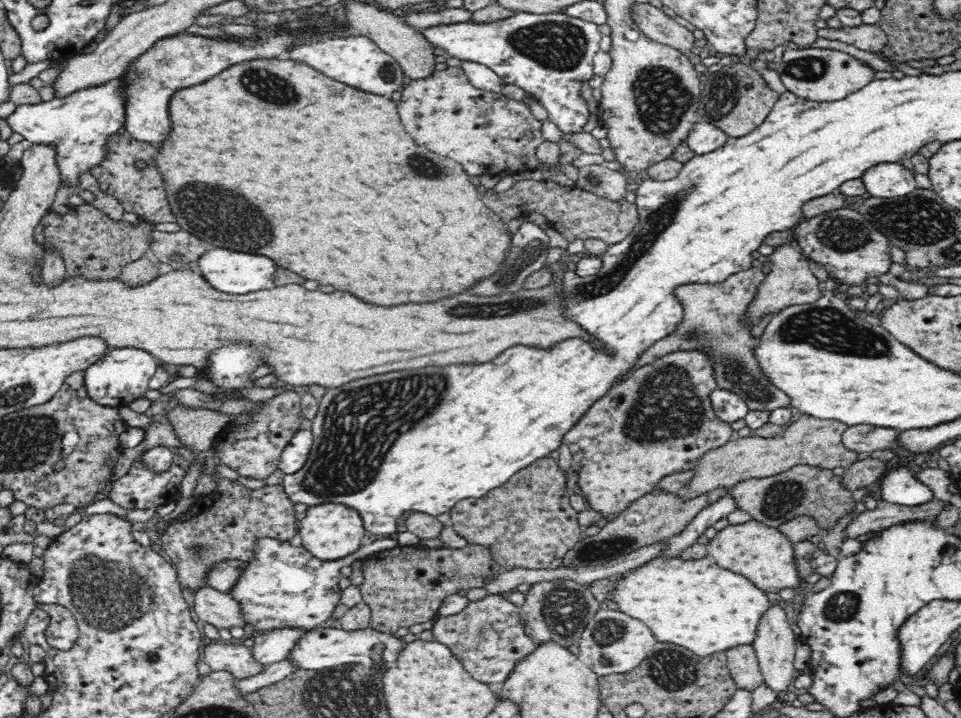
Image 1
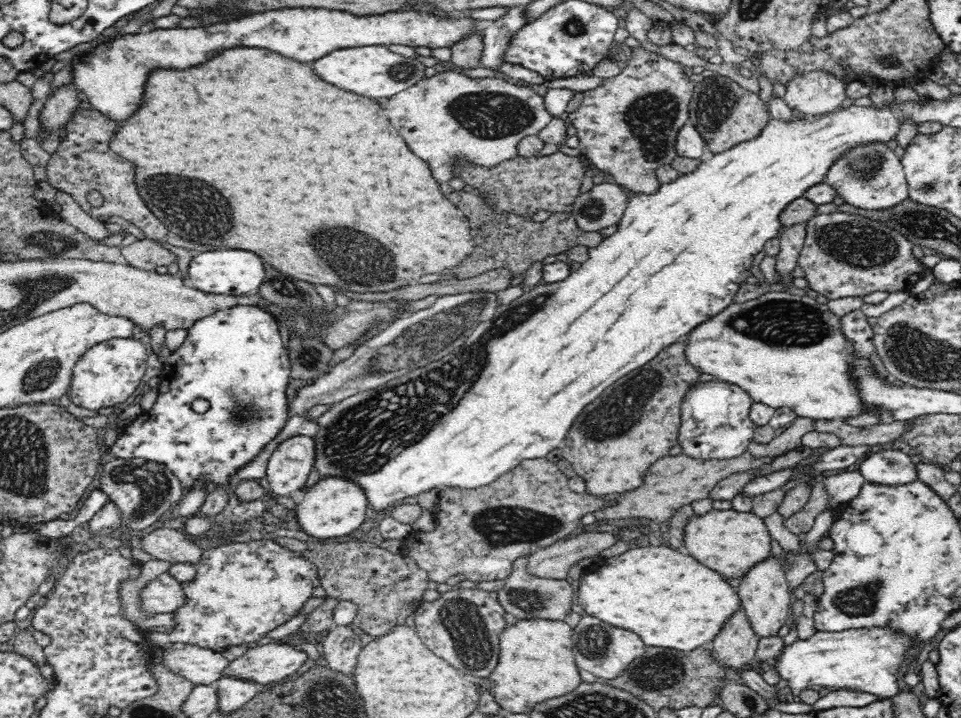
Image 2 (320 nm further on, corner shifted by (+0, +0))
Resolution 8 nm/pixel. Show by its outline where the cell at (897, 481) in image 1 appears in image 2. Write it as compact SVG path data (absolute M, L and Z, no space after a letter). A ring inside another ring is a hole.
M896 449L872 452L859 464L859 471L868 482L876 484L908 484L916 480L917 459Z

